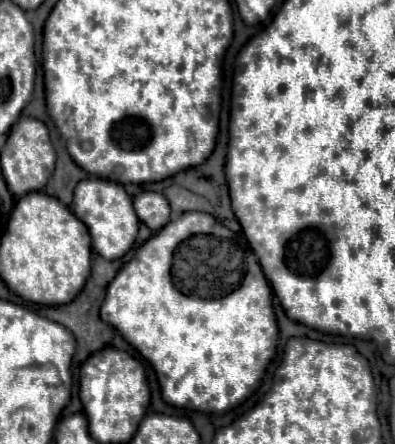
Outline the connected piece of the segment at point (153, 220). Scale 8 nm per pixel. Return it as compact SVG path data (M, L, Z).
M142 192L138 198L134 198L134 208L136 208L138 218L152 232L158 232L170 220L168 200L160 192Z

